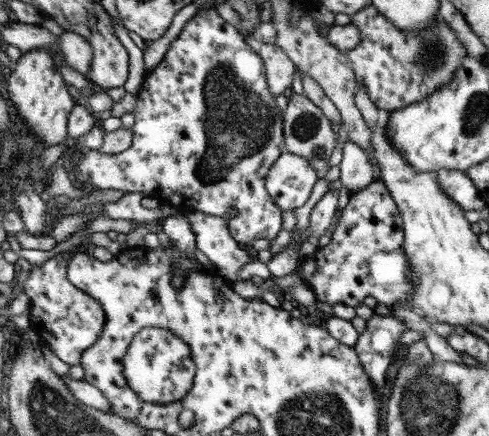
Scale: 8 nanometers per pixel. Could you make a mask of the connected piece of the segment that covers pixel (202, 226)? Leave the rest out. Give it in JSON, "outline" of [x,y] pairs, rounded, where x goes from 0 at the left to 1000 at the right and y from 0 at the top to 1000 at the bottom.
{"outline":[[[393,486],[380,495],[403,537],[407,573],[442,608],[438,626],[444,635],[487,647],[495,612],[524,596],[519,580],[474,544],[462,500],[413,486]]]}

